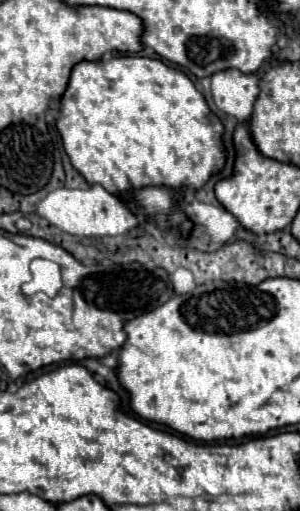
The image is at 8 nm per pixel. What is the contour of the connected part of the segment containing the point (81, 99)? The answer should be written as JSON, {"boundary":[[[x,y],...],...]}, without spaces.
{"boundary":[[[111,57],[111,59],[101,59],[101,61],[83,61],[77,63],[73,67],[71,73],[71,81],[67,91],[61,97],[61,119],[57,121],[57,129],[63,137],[63,145],[65,151],[71,157],[73,167],[87,179],[87,183],[97,183],[105,189],[109,189],[109,193],[113,195],[121,195],[123,199],[127,199],[133,191],[145,189],[145,187],[169,187],[173,191],[183,191],[183,189],[201,189],[213,175],[219,175],[225,169],[225,161],[227,161],[227,149],[223,145],[223,125],[219,123],[217,115],[211,113],[211,109],[205,103],[205,97],[197,91],[197,87],[193,85],[193,81],[177,69],[167,67],[163,61],[159,59],[149,59],[149,57]]]}

